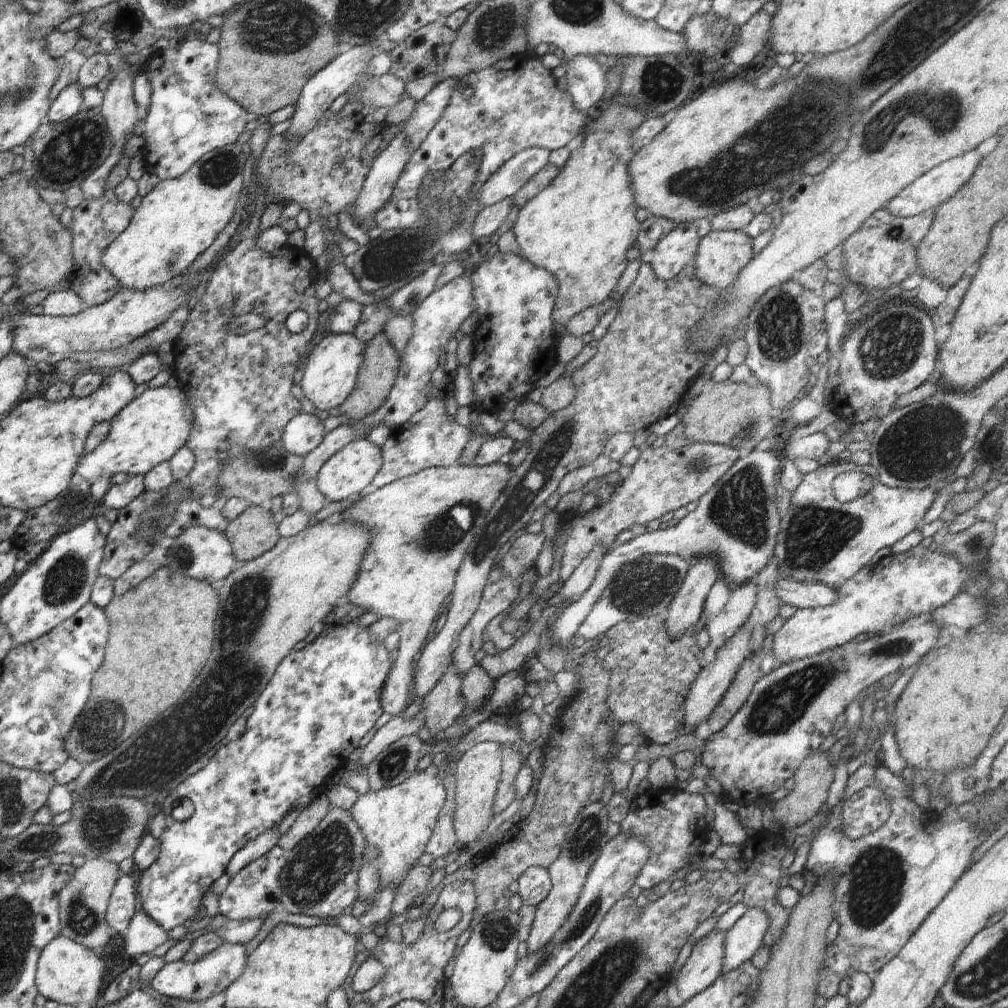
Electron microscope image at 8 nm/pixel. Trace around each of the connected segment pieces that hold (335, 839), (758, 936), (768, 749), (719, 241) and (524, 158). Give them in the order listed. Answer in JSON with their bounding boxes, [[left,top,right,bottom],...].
[[280,808,367,917],[723,908,768,972],[700,615,940,806],[695,231,753,293],[479,147,551,208]]

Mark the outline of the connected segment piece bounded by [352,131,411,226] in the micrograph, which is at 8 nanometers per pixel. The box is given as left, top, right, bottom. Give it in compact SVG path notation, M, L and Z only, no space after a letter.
M402 131L394 134L388 140L382 152L375 158L372 168L363 182L363 187L355 202L355 212L352 214L354 223L376 214L384 204L389 202L400 173L408 164L411 148Z

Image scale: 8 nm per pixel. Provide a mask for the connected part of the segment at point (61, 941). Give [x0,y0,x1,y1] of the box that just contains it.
[35,936,104,1005]

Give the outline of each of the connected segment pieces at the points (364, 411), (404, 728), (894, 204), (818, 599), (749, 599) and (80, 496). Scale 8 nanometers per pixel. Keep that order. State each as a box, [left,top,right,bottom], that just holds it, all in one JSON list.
[[339,332,400,421],[357,711,425,768],[884,150,982,217],[775,576,837,609],[706,582,757,652],[11,480,100,565]]

